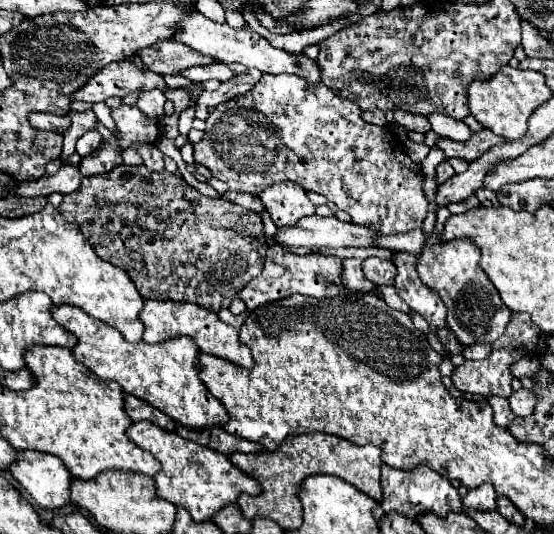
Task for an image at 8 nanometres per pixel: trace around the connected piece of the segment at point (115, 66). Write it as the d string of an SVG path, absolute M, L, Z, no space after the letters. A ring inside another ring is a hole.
M126 59L120 63L110 63L102 71L98 71L98 75L94 75L94 79L86 83L86 87L74 93L74 101L98 103L106 101L108 97L126 97L130 93L152 89L166 91L168 85L164 77L150 69L140 69L130 59Z

